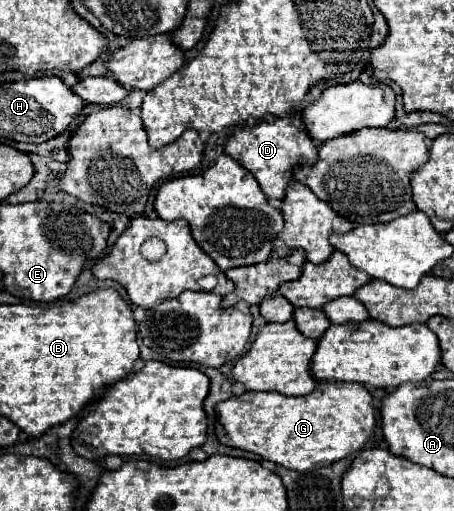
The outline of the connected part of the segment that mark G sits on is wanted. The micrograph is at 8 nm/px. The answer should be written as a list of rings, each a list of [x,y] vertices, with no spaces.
[[[318,383],[312,393],[302,397],[246,391],[240,397],[218,403],[216,411],[224,429],[224,437],[220,439],[224,445],[256,453],[294,471],[326,467],[358,453],[376,427],[372,395],[358,383]]]

